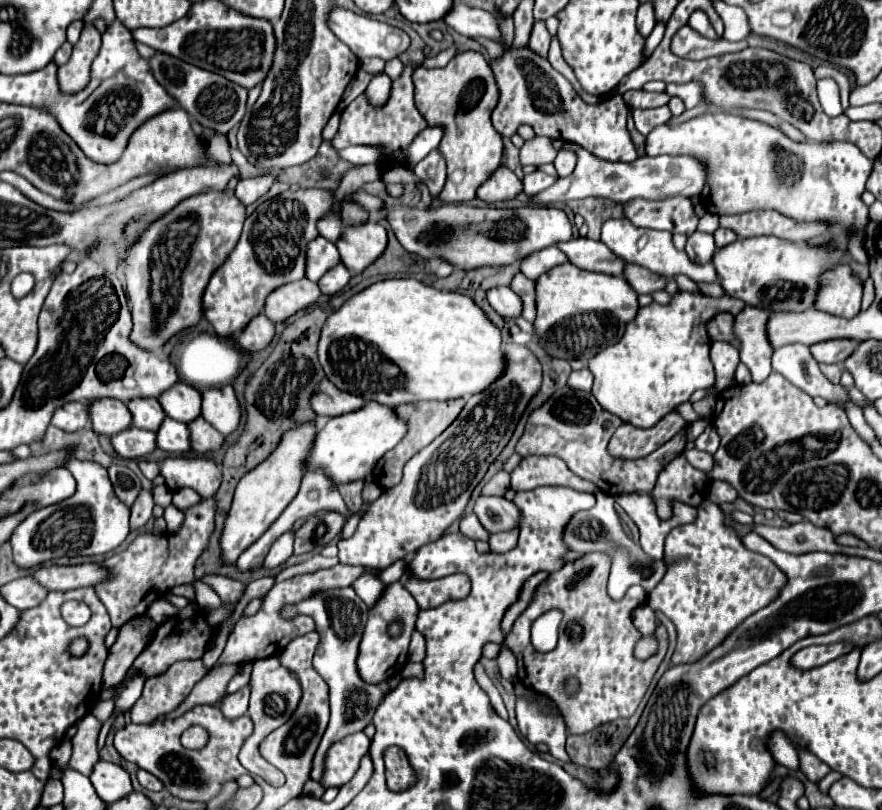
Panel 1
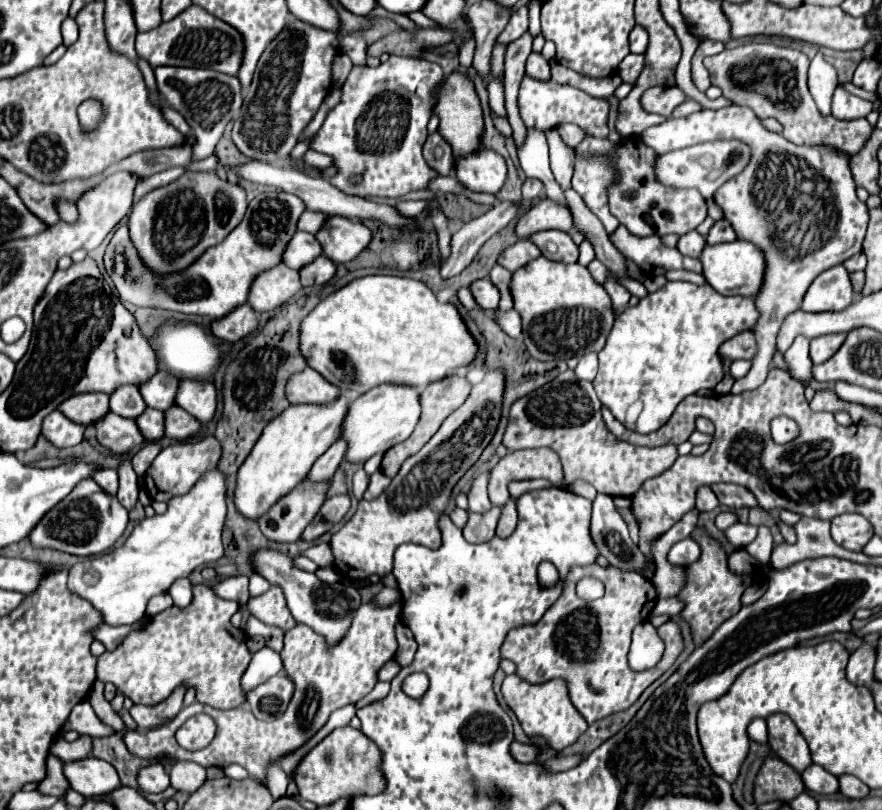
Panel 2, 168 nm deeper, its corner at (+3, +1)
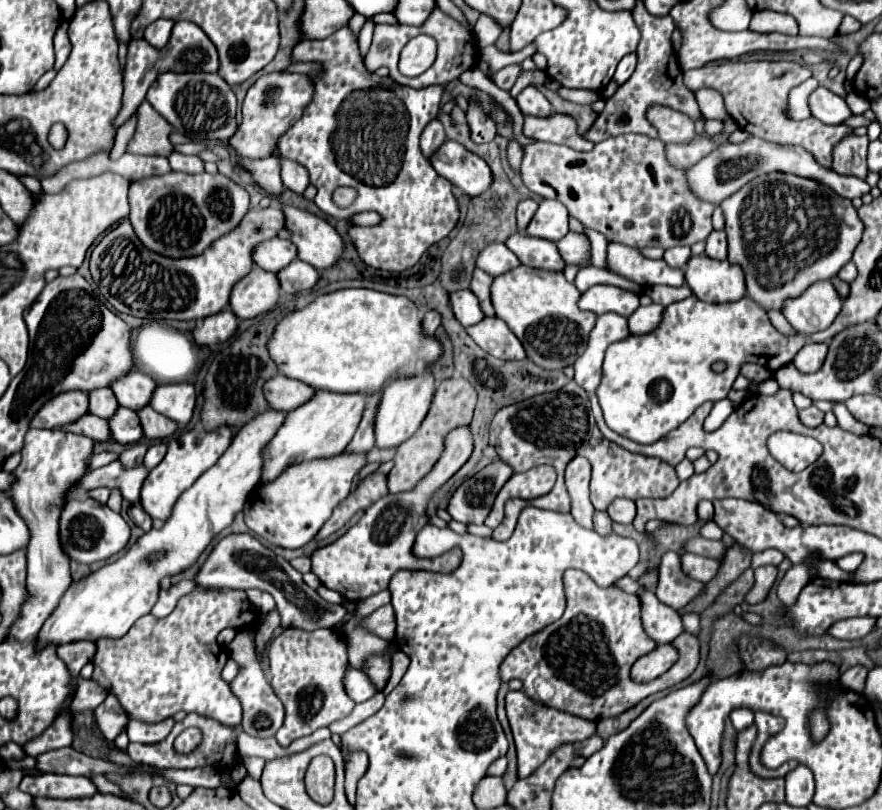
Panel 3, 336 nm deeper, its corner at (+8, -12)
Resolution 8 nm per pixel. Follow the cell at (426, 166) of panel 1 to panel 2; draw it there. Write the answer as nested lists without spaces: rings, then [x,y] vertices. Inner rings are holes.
[[[438,130],[428,134],[428,140],[424,144],[424,158],[434,170],[438,170],[440,176],[448,176],[452,172],[452,160],[454,160],[452,148],[440,136]]]

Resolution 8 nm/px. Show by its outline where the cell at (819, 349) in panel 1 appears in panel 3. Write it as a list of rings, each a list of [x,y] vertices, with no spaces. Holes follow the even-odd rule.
[[[807,343],[803,345],[803,349],[795,355],[793,365],[801,371],[801,373],[815,373],[821,369],[821,365],[825,363],[829,345],[827,343]]]

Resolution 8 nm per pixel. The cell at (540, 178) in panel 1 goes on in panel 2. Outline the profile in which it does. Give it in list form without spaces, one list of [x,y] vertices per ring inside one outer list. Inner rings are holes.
[[[528,178],[522,186],[522,196],[524,196],[526,204],[532,204],[534,200],[538,200],[542,196],[542,192],[544,192],[544,186],[538,180],[532,180],[532,178]]]

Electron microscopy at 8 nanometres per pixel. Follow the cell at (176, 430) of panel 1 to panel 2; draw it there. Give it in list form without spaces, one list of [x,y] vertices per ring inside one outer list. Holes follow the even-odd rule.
[[[146,408],[138,418],[136,418],[136,426],[140,428],[142,436],[148,442],[160,440],[164,436],[164,412],[154,410],[154,408]]]

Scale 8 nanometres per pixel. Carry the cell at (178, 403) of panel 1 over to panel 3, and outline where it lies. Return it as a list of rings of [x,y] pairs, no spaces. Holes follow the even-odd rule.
[[[131,371],[123,377],[123,381],[115,381],[115,385],[111,385],[119,405],[133,411],[139,411],[151,403],[155,387],[157,383],[139,371]]]

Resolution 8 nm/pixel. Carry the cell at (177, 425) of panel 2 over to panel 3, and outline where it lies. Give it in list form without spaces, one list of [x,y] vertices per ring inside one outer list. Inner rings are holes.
[[[147,407],[143,411],[137,413],[139,419],[141,419],[141,425],[143,425],[143,433],[149,441],[163,441],[167,437],[171,437],[179,425],[167,417],[163,417],[161,413],[157,413],[153,407]]]

